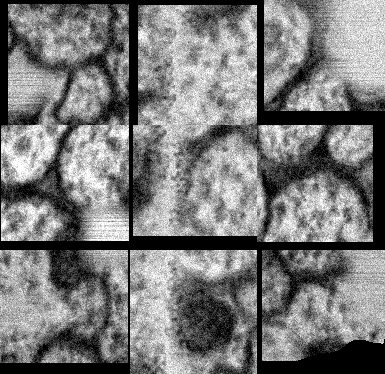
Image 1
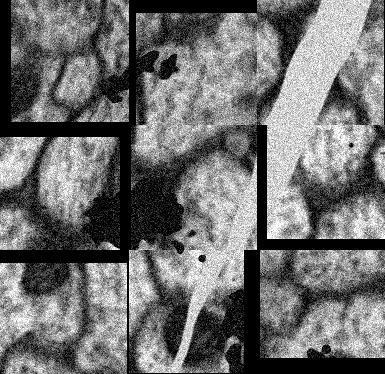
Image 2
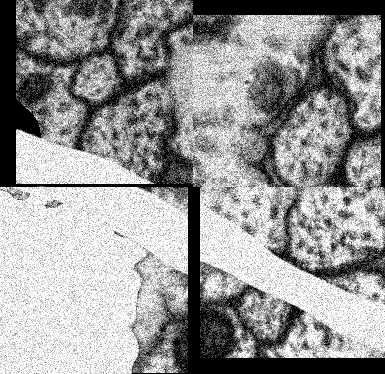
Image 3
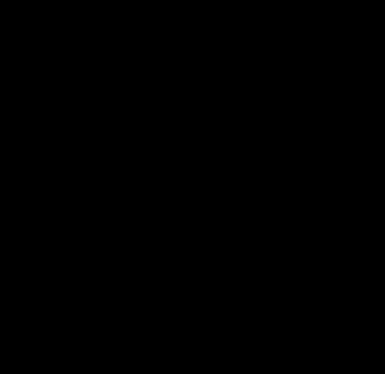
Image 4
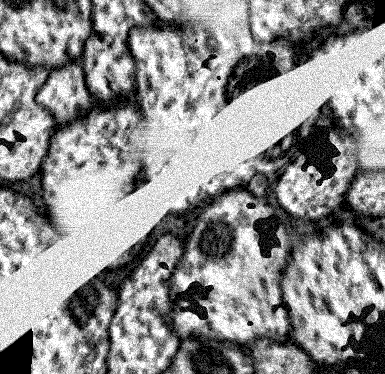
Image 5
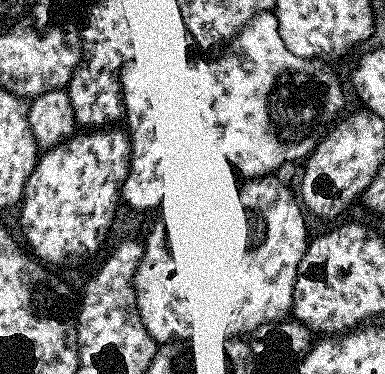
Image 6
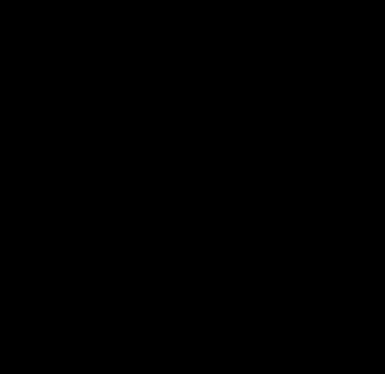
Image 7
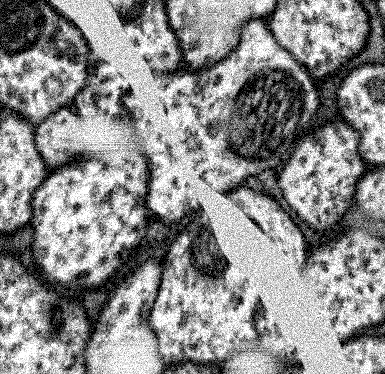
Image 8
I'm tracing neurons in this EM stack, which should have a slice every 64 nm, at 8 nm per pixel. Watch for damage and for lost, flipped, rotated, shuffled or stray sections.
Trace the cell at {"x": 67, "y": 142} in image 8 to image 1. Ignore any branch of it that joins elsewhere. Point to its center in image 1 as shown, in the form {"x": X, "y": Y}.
{"x": 91, "y": 91}

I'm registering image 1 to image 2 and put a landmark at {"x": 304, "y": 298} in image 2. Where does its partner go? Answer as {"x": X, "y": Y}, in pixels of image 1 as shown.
{"x": 291, "y": 285}

